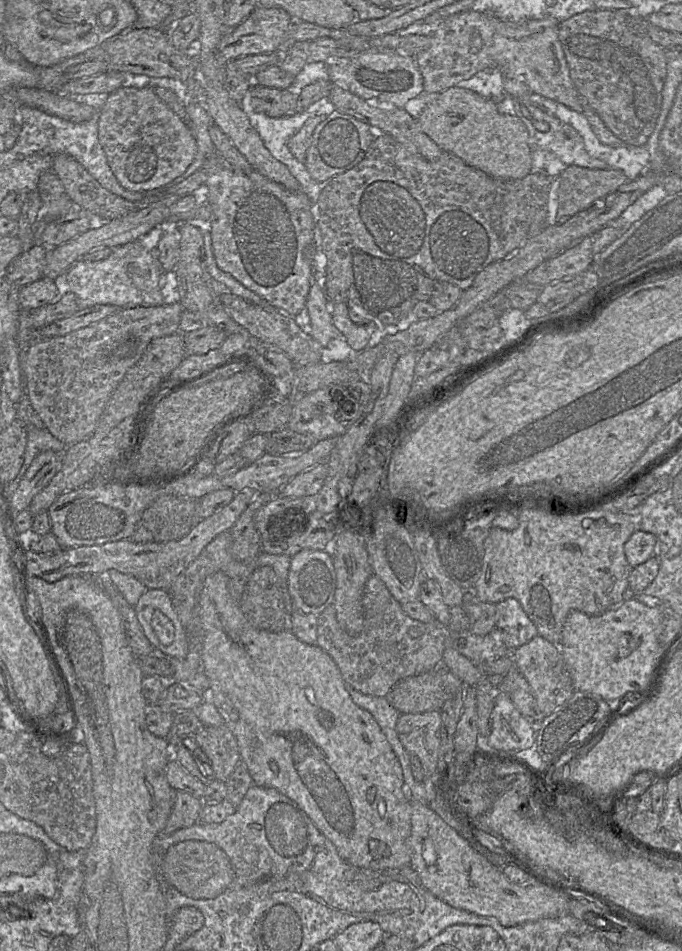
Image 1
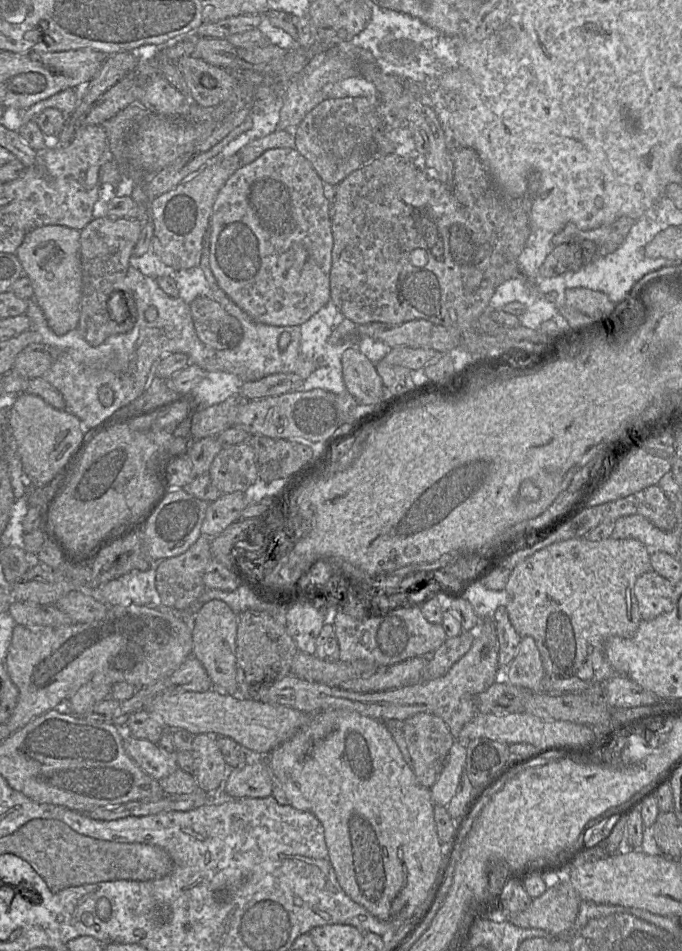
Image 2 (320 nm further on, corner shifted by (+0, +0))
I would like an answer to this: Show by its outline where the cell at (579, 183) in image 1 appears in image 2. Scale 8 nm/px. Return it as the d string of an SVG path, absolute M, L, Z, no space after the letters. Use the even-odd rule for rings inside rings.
M628 216L618 218L611 224L598 228L581 230L568 223L552 238L554 247L567 245L563 254L568 258L580 255L582 265L592 262L596 257L616 250L624 241L635 220Z

